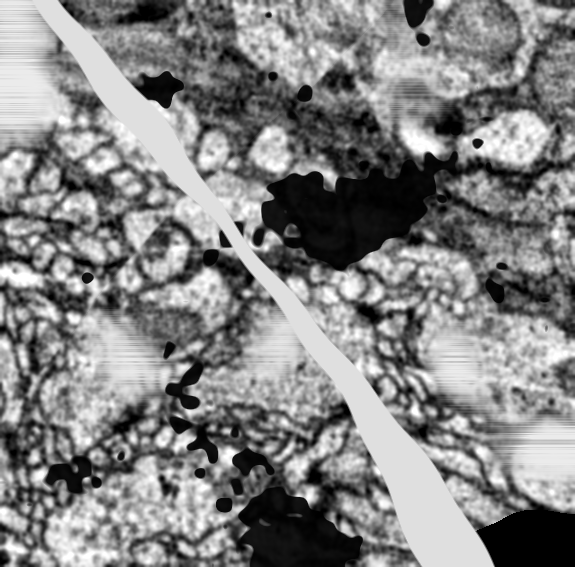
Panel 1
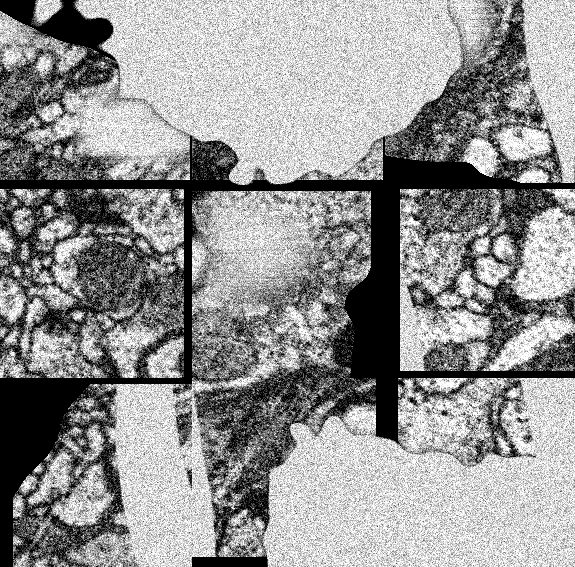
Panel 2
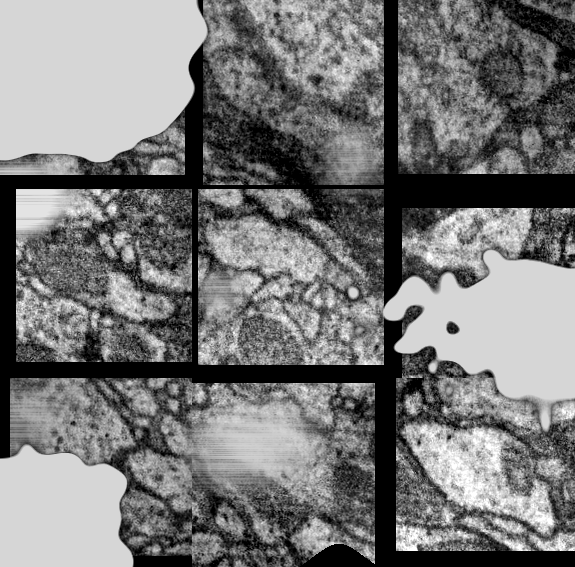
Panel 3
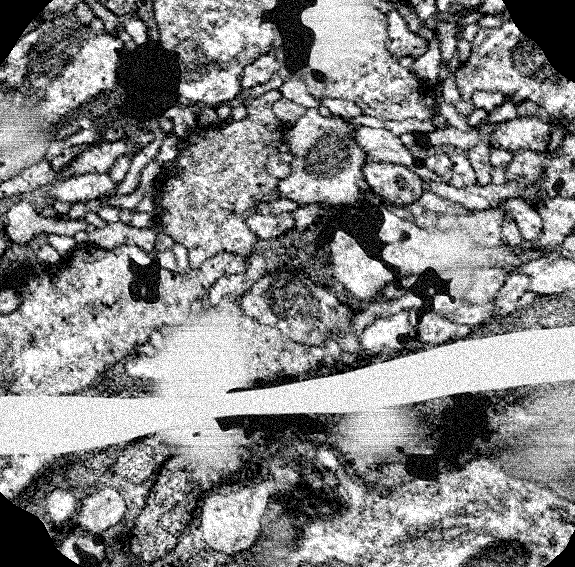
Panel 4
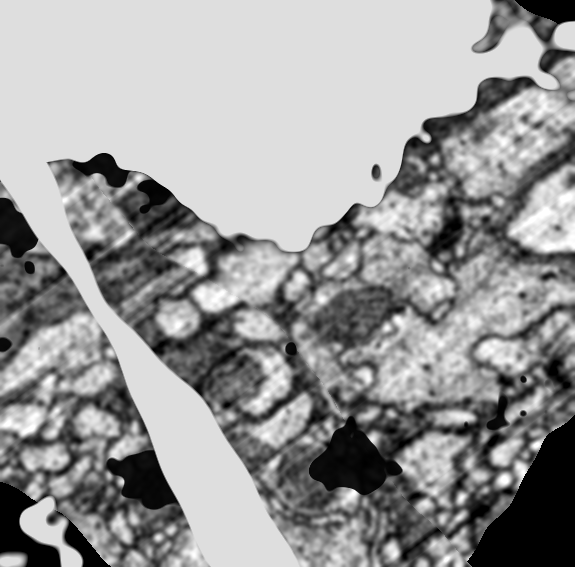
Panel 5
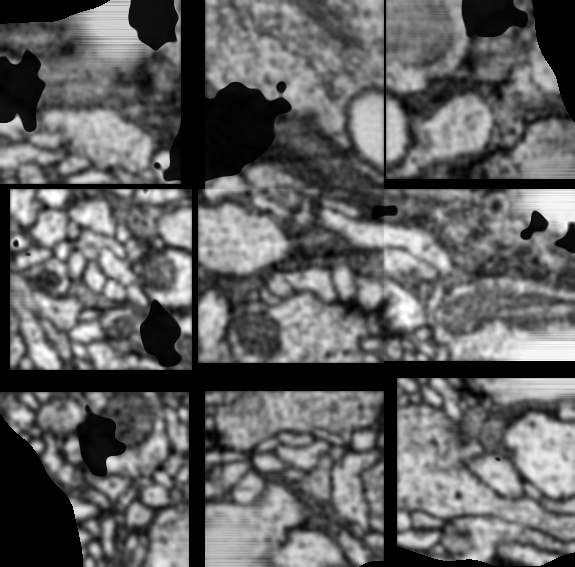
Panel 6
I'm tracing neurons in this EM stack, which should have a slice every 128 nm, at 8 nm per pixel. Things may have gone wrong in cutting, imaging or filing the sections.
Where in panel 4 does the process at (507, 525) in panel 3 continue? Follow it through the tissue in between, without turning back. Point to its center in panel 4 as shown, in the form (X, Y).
(86, 186)

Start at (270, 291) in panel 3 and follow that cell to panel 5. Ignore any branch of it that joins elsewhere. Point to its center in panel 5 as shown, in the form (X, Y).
(317, 255)

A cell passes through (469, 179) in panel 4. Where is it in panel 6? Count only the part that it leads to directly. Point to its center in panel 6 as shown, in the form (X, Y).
(94, 277)

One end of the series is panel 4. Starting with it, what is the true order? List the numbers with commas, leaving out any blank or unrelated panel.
4, 1, 6, 2, 5, 3

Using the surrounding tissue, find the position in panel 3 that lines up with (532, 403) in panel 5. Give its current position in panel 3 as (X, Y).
(277, 563)

